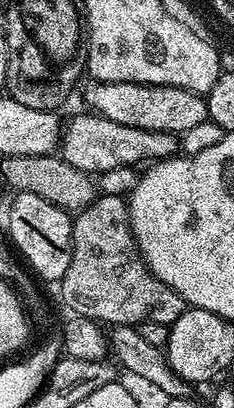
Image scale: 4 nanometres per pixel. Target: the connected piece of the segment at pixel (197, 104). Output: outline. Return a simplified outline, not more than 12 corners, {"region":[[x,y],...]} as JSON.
{"region":[[90,83],[96,115],[139,130],[193,132],[202,93],[179,86]]}

